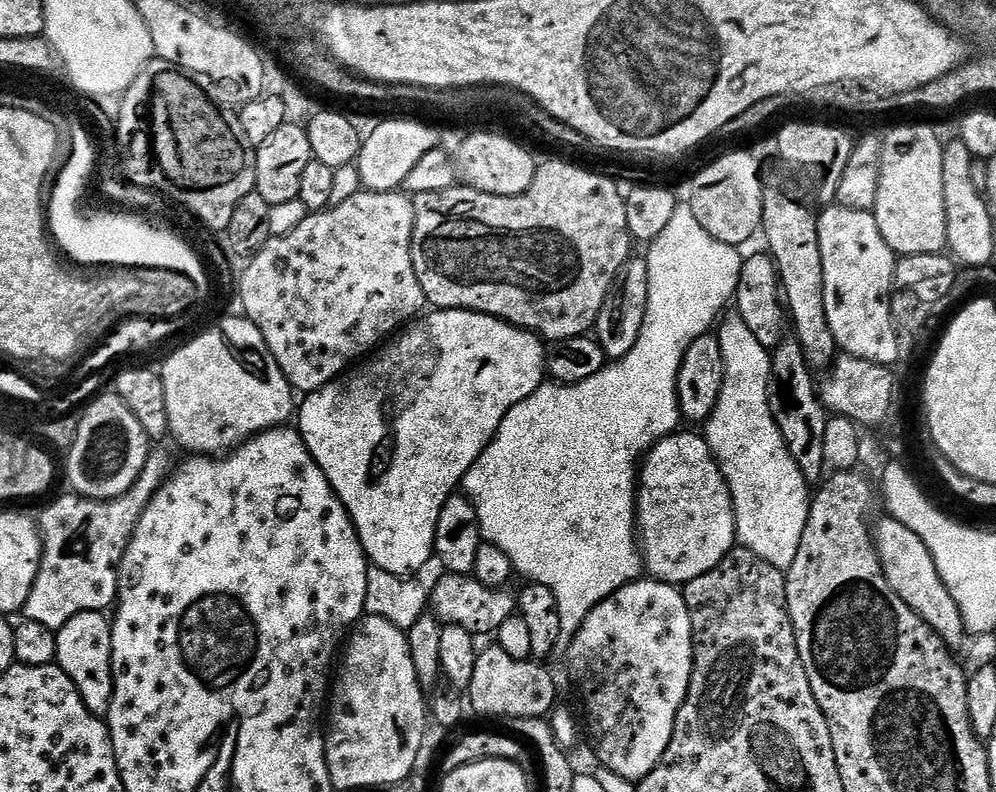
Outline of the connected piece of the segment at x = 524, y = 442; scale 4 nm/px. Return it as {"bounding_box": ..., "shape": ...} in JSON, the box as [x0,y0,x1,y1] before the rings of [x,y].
{"bounding_box":[462,203,742,658],"shape":[[[677,203],[674,215],[670,218],[666,228],[658,234],[658,238],[647,245],[646,259],[648,261],[648,277],[650,278],[650,294],[648,295],[648,309],[646,318],[642,322],[642,330],[638,334],[638,342],[634,342],[634,350],[626,354],[622,359],[609,363],[600,372],[594,374],[577,384],[562,384],[557,382],[545,382],[540,385],[530,398],[518,402],[502,418],[502,426],[494,434],[494,438],[486,446],[486,450],[470,466],[470,470],[464,475],[462,481],[463,491],[476,508],[478,522],[480,523],[480,535],[487,543],[494,544],[510,558],[513,569],[520,572],[533,584],[550,586],[554,598],[558,598],[558,614],[562,618],[562,630],[558,634],[558,646],[555,655],[560,658],[567,657],[568,647],[578,634],[582,622],[586,622],[586,614],[619,589],[623,584],[641,577],[642,569],[646,561],[642,555],[642,544],[638,539],[638,521],[636,519],[636,494],[638,491],[638,465],[648,455],[648,449],[652,448],[663,436],[670,436],[681,427],[682,417],[678,406],[678,370],[682,366],[682,358],[694,342],[694,338],[705,335],[708,328],[717,323],[718,317],[733,303],[738,278],[740,277],[740,265],[742,263],[742,252],[739,247],[723,244],[718,238],[714,238],[698,222],[691,203]]]}

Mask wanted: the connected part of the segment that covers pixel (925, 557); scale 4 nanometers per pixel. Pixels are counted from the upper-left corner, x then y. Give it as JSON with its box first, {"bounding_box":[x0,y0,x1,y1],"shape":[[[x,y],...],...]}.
{"bounding_box":[874,515,952,617],"shape":[[[881,515],[880,521],[874,524],[874,539],[877,553],[880,556],[880,565],[886,574],[886,582],[914,610],[918,615],[927,617],[928,608],[937,608],[944,612],[952,604],[952,595],[948,593],[947,586],[942,582],[938,574],[938,566],[922,538],[914,534],[914,530],[907,528],[902,522],[898,522],[893,516]]]}

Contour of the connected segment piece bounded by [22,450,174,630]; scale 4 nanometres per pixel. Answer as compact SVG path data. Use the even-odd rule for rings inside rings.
M149 451L146 458L146 466L140 471L140 476L134 482L134 486L130 486L130 490L126 490L124 494L114 498L113 500L92 500L89 496L77 496L75 494L67 494L68 496L60 496L48 508L48 528L46 524L46 535L44 536L44 553L42 554L42 562L38 570L38 578L34 582L34 590L30 590L30 598L26 602L22 616L25 620L33 620L34 622L42 622L42 626L53 630L59 630L62 626L66 626L66 622L70 622L70 618L74 618L83 612L104 612L111 609L117 603L118 593L120 591L120 563L126 554L126 546L130 546L134 530L138 526L138 522L142 518L142 514L146 510L146 506L152 500L152 495L163 486L165 480L168 479L174 468L174 460L171 460L164 452ZM100 512L112 512L112 520L103 520Z

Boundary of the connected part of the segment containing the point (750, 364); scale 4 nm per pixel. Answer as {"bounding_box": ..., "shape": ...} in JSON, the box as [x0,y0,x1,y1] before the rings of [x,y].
{"bounding_box":[706,310,810,570],"shape":[[[735,310],[719,317],[718,335],[724,359],[724,381],[712,417],[706,422],[706,439],[712,447],[713,456],[720,464],[720,469],[724,471],[724,479],[727,480],[732,495],[737,541],[766,562],[770,562],[770,566],[787,570],[798,555],[798,545],[802,542],[802,534],[806,530],[810,480],[802,474],[802,470],[798,470],[798,462],[794,462],[776,421],[772,358],[769,349],[764,348],[758,338],[754,338],[753,332],[747,328],[746,322],[742,322],[740,313]]]}

